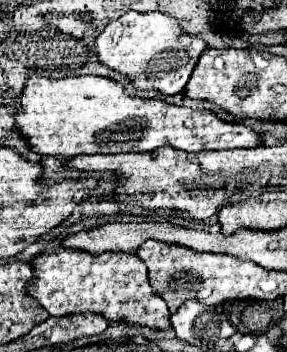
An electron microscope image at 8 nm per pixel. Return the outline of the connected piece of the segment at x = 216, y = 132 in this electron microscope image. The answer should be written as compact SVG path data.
M32 75L26 81L20 99L16 101L16 127L28 139L28 145L36 153L56 155L56 157L76 157L76 155L94 155L94 153L130 153L130 151L142 153L166 145L182 151L216 151L216 149L262 145L262 133L246 127L244 123L222 121L216 113L206 109L198 111L190 107L170 105L162 99L142 99L130 95L122 83L100 75L66 77L66 79L48 79L48 77Z

